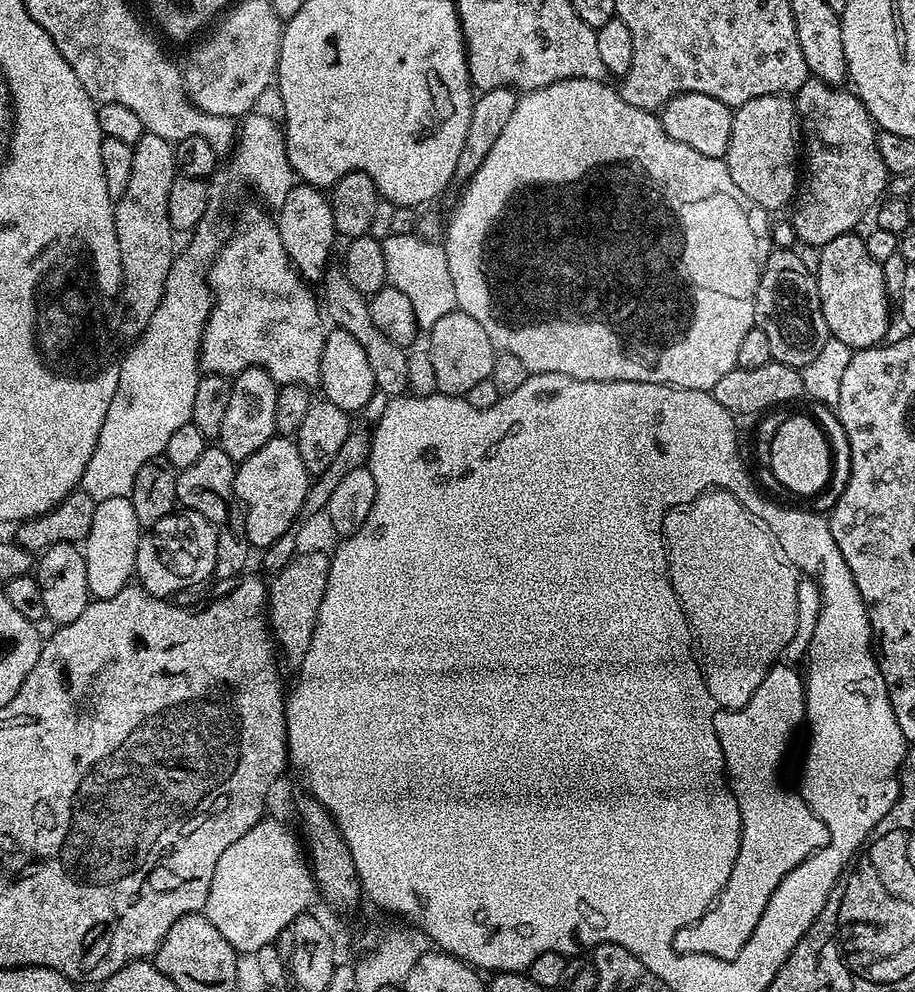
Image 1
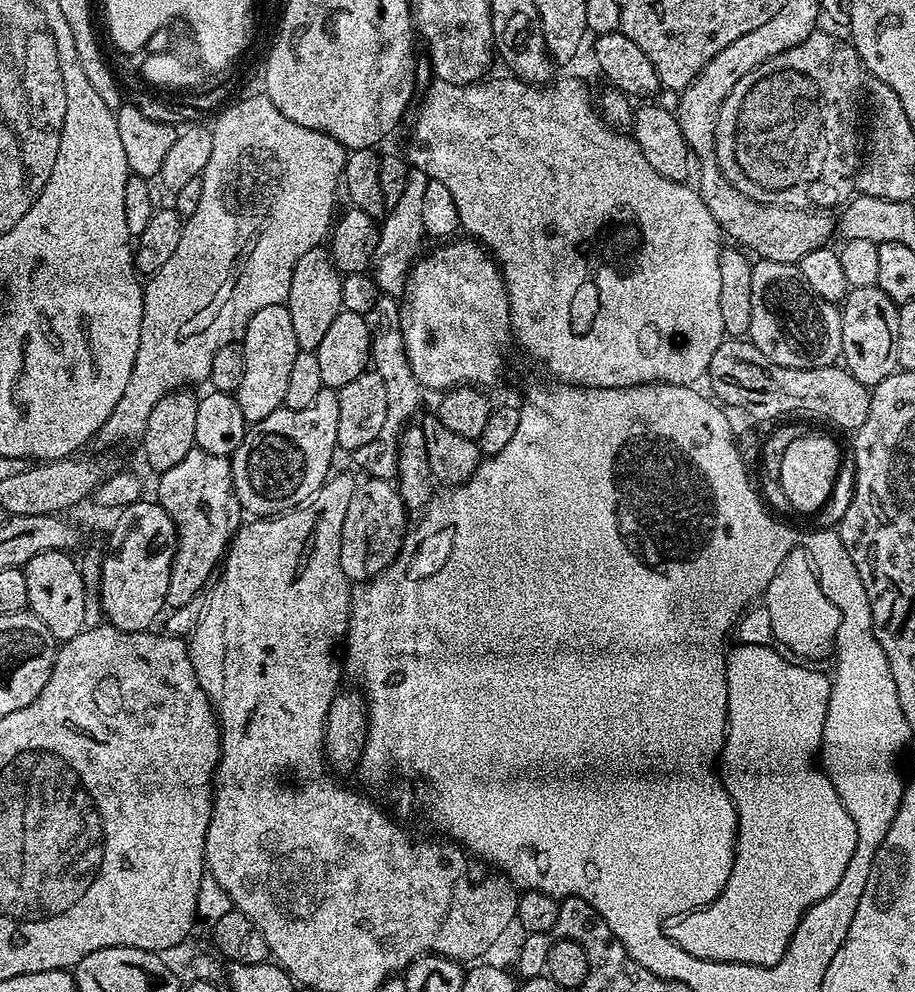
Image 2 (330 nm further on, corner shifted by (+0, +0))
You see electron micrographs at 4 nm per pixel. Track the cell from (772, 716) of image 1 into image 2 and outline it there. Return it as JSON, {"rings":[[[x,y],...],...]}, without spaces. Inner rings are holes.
{"rings":[[[737,643],[735,647],[724,662],[728,730],[718,761],[724,789],[736,805],[734,866],[717,900],[681,915],[675,923],[665,923],[664,934],[694,958],[769,968],[782,962],[806,910],[842,882],[842,874],[846,874],[846,866],[858,846],[858,830],[854,830],[854,818],[846,814],[846,806],[842,806],[822,767],[822,730],[832,689],[829,673],[797,662],[783,651],[775,652],[775,647],[766,644]]]}

